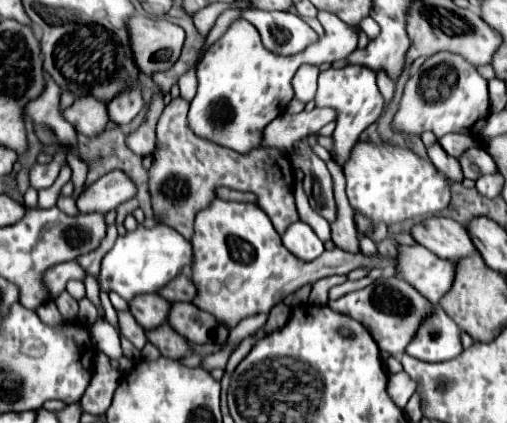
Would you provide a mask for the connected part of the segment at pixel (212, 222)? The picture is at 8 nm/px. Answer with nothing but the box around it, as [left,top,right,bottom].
[191,198,397,328]

